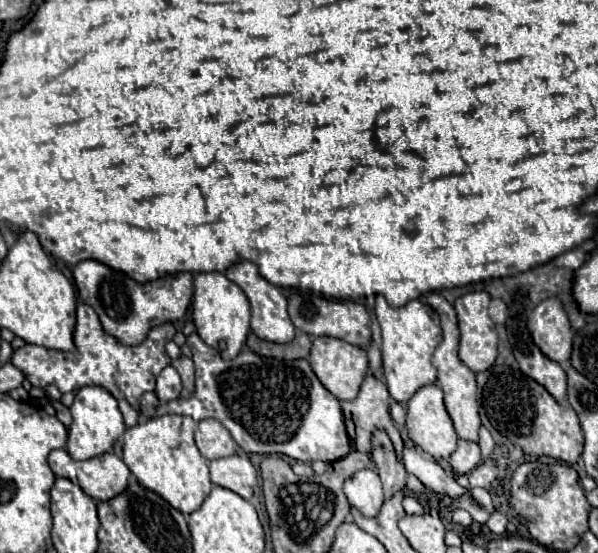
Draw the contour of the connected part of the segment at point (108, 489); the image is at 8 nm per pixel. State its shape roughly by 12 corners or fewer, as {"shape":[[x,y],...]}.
{"shape":[[54,449],[48,463],[98,501],[128,485],[130,469],[114,453],[74,461]]}

